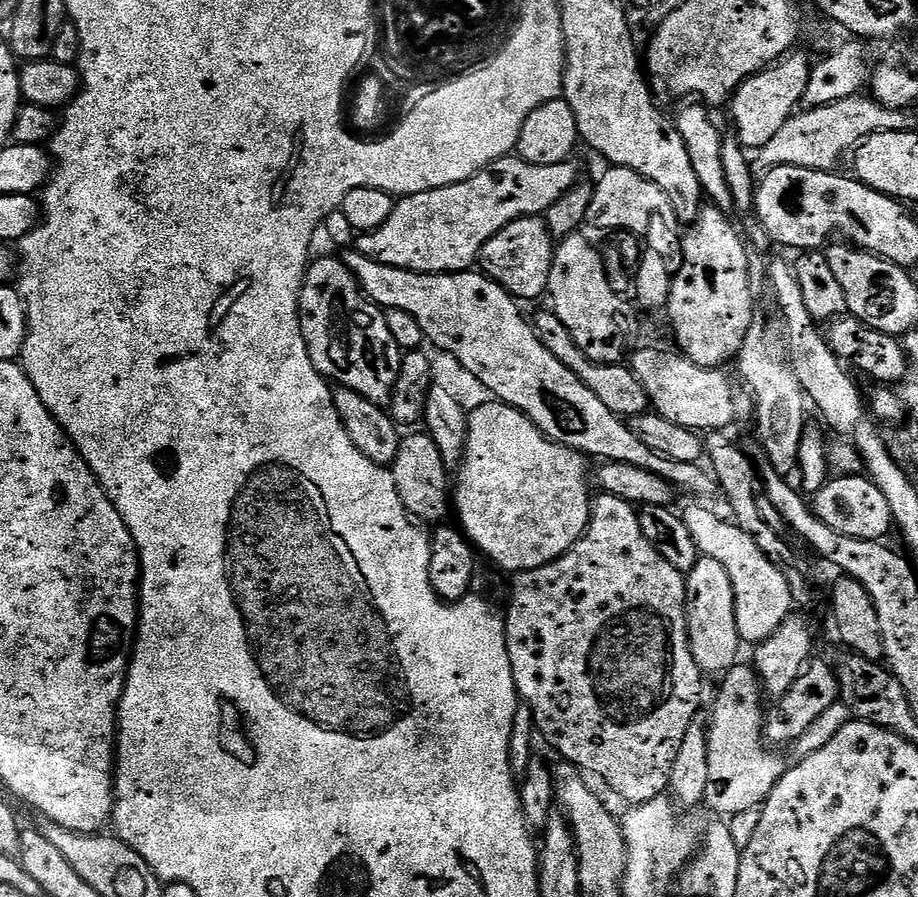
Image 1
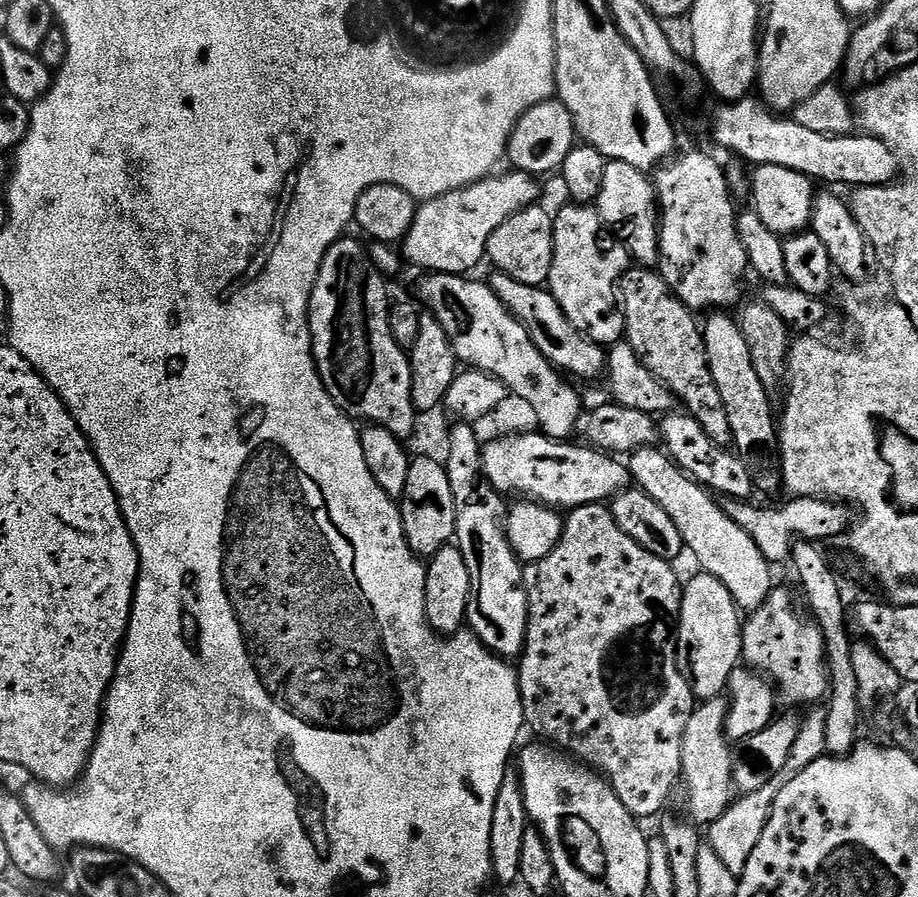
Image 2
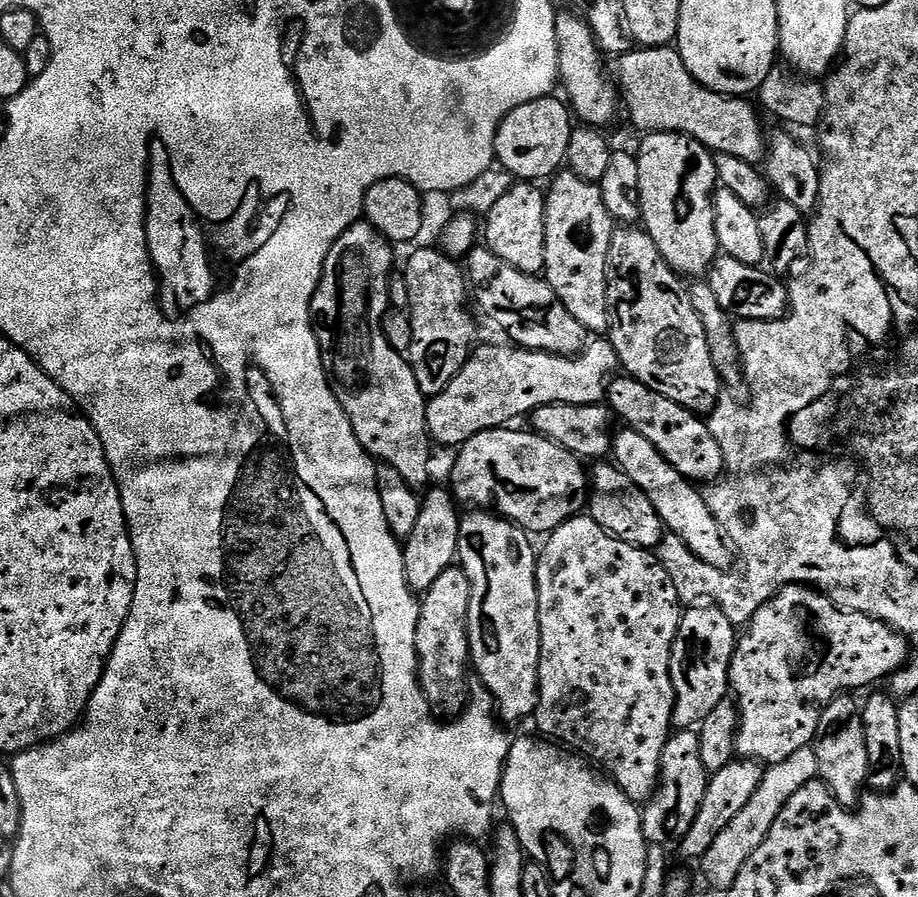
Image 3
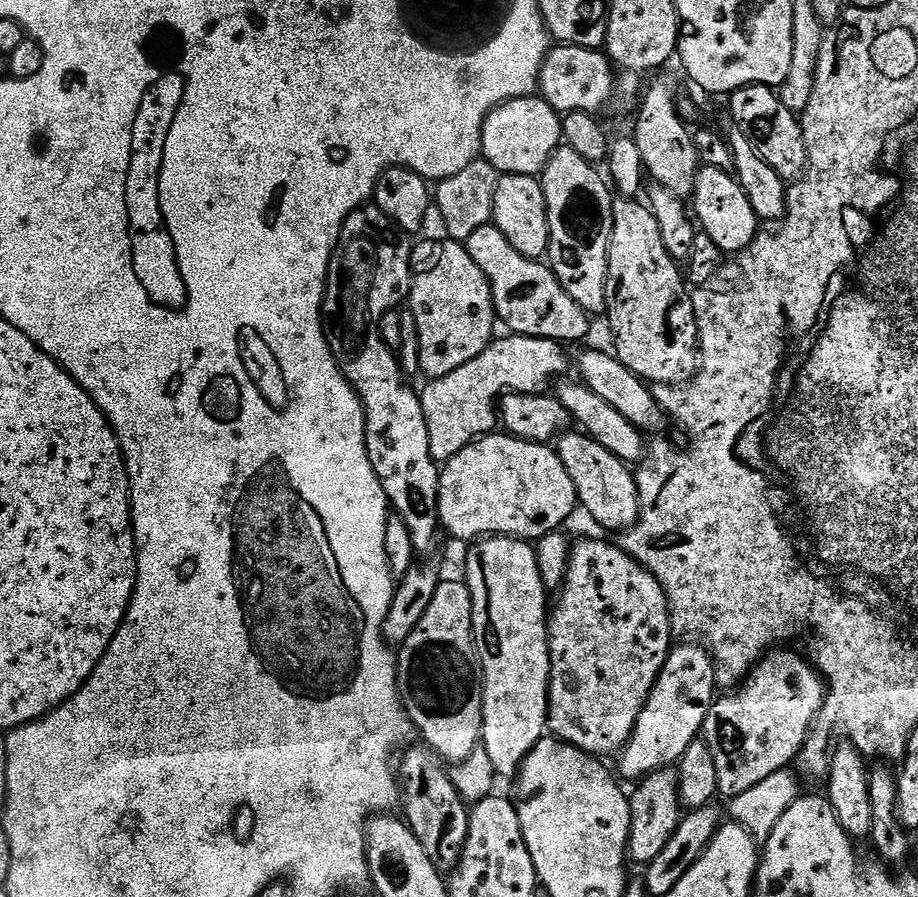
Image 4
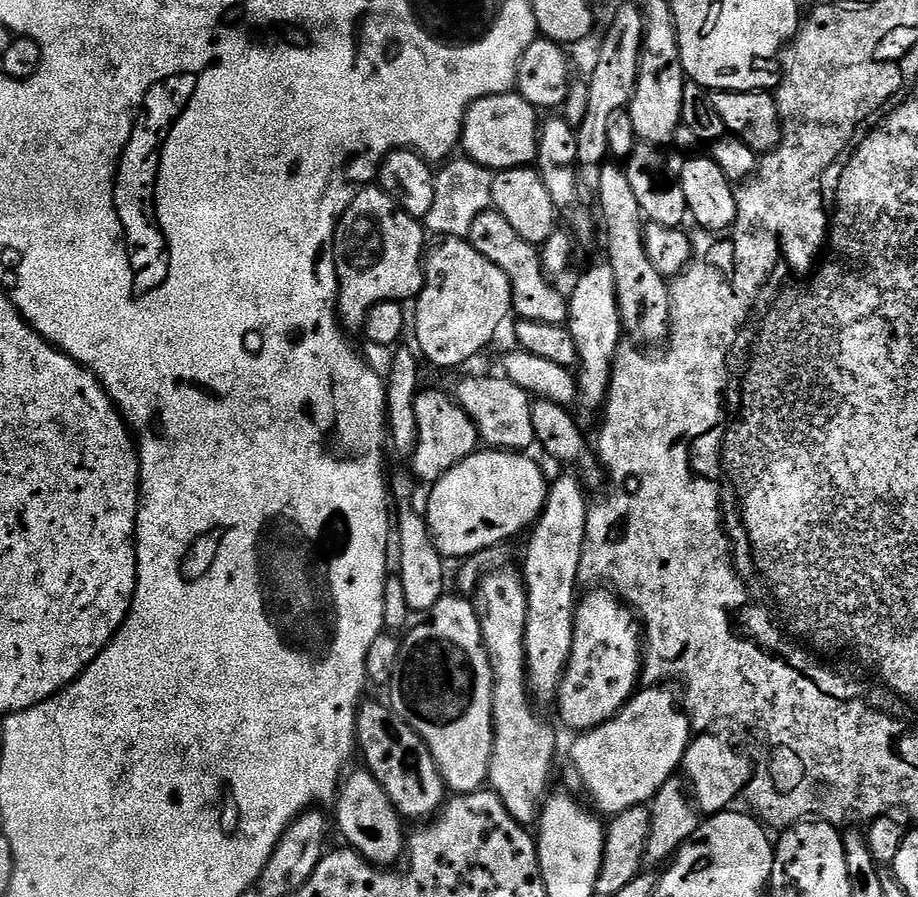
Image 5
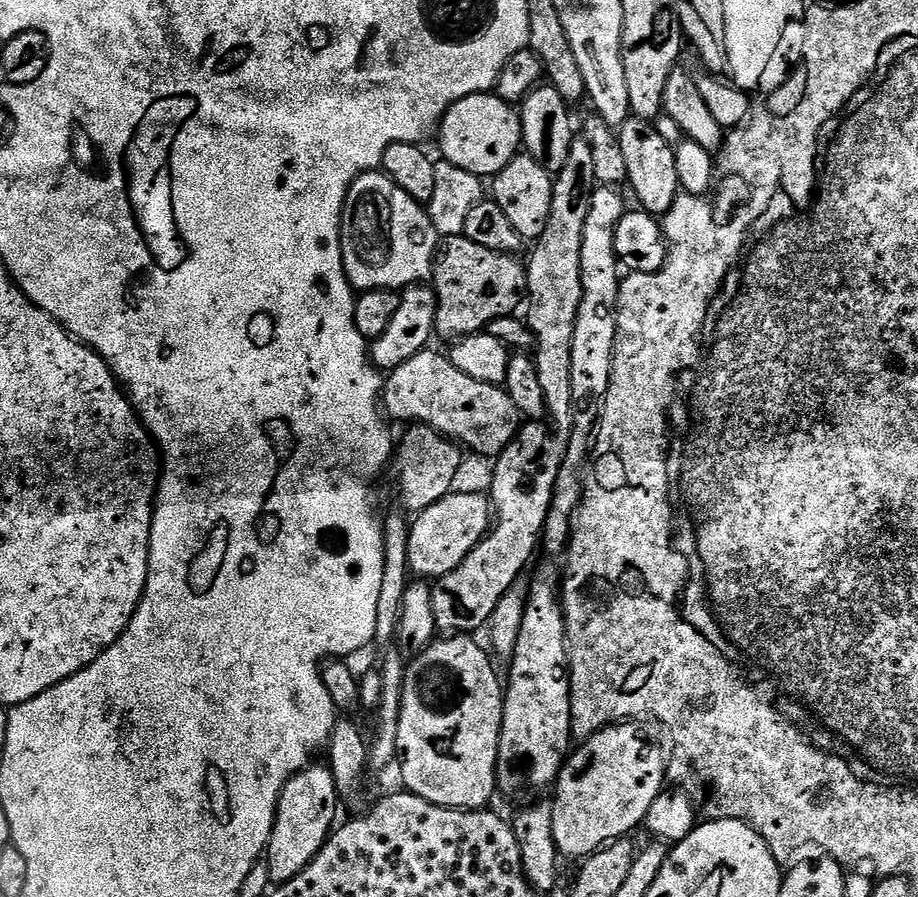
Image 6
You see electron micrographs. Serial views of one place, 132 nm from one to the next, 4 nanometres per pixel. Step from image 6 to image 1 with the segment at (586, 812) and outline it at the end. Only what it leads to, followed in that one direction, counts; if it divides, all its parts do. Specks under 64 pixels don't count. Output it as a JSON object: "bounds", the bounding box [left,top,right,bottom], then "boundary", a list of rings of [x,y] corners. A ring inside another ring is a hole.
{"bounds":[686,556,742,674],"boundary":[[[700,556],[697,559],[694,570],[690,570],[686,574],[688,581],[688,641],[690,642],[690,650],[694,654],[694,662],[700,667],[701,673],[717,672],[723,674],[737,663],[742,647],[742,641],[738,634],[738,626],[736,625],[736,600],[731,596],[732,581],[728,579],[728,571],[726,566],[722,566],[722,562],[718,562],[709,556]]]}

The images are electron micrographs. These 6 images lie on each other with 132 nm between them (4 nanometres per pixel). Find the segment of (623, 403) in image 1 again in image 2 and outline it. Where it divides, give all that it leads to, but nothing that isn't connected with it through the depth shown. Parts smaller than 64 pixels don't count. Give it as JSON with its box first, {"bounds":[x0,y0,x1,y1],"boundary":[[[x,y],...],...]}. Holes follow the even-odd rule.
{"bounds":[490,275,606,380],"boundary":[[[493,275],[490,287],[500,301],[502,301],[512,317],[526,330],[545,358],[552,363],[552,367],[561,373],[569,372],[580,380],[592,380],[595,376],[603,377],[606,372],[606,352],[601,345],[589,340],[583,332],[576,331],[576,327],[562,314],[562,306],[553,298],[547,287],[535,288],[526,286],[522,282],[514,282],[509,276]]]}

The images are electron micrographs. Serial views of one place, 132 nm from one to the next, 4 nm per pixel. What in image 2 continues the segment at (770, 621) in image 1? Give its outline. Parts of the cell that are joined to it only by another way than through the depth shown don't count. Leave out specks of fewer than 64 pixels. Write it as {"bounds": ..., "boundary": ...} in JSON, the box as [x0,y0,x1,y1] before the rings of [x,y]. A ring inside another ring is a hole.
{"bounds":[626,446,774,614],"boundary":[[[653,446],[633,452],[627,457],[626,463],[635,487],[639,488],[641,492],[645,492],[650,498],[654,498],[654,502],[658,502],[658,506],[662,506],[662,510],[666,510],[666,514],[670,514],[674,526],[678,526],[678,534],[682,534],[685,549],[689,553],[692,551],[693,558],[704,567],[701,569],[707,575],[718,578],[718,582],[722,582],[722,586],[726,586],[726,590],[730,590],[730,594],[736,600],[737,608],[751,614],[758,606],[762,606],[774,587],[773,569],[770,567],[768,559],[758,550],[758,546],[754,546],[754,538],[750,538],[750,534],[746,534],[746,530],[739,528],[724,513],[724,509],[719,503],[715,504],[712,501],[713,493],[707,488],[701,487],[692,477],[681,471],[659,447]]]}

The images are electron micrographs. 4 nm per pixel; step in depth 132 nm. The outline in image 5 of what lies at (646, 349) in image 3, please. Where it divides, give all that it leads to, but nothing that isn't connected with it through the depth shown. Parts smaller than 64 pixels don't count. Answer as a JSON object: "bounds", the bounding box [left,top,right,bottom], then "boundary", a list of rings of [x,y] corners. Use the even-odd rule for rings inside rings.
{"bounds":[594,162,672,345],"boundary":[[[608,162],[600,169],[598,186],[594,196],[600,199],[602,232],[608,235],[606,259],[612,263],[616,298],[620,311],[620,322],[625,333],[634,339],[644,339],[648,344],[663,345],[670,335],[672,323],[672,293],[670,284],[654,268],[644,246],[646,219],[640,211],[637,195],[627,178],[625,169],[619,163]],[[604,219],[604,224],[603,220]]]}

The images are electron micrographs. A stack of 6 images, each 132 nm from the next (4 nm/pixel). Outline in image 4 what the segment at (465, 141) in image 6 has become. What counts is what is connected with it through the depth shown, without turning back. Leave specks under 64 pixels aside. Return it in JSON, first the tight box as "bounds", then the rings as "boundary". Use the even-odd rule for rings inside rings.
{"bounds":[480,94,562,177],"boundary":[[[533,94],[507,100],[489,112],[482,126],[480,151],[500,174],[526,174],[539,177],[548,159],[562,144],[562,116],[541,96]]]}

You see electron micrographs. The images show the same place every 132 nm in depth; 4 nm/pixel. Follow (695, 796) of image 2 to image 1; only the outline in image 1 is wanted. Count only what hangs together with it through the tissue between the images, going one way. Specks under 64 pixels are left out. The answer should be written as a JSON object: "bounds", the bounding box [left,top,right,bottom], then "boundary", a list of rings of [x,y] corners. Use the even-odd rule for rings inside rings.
{"bounds":[704,662,786,818],"boundary":[[[737,662],[723,673],[716,701],[708,721],[708,753],[710,778],[706,778],[704,804],[720,818],[731,818],[757,810],[774,790],[786,771],[779,751],[766,746],[764,718],[766,709],[760,705],[762,689],[755,667]]]}

